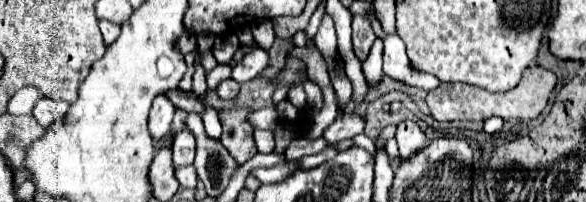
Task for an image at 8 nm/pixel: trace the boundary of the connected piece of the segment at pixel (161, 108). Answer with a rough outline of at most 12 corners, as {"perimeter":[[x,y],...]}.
{"perimeter":[[156,96],[148,128],[154,142],[172,130],[174,106]]}

